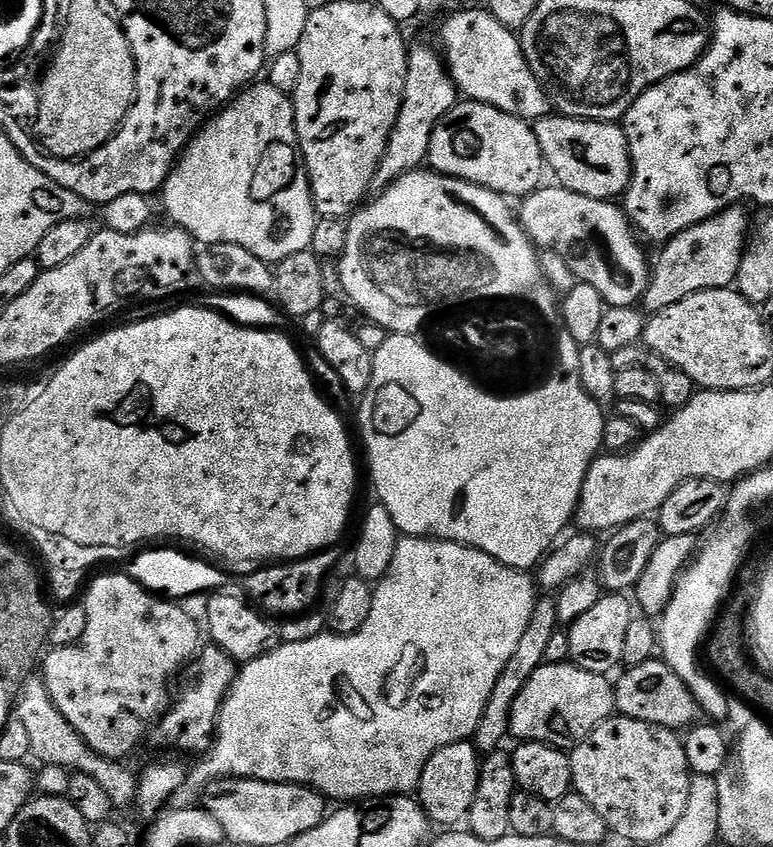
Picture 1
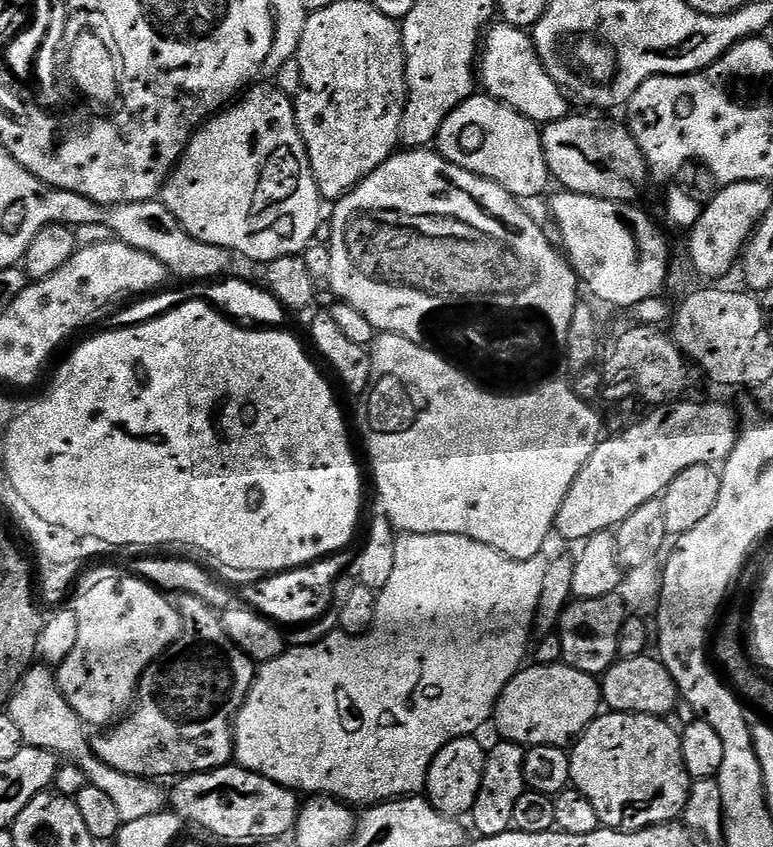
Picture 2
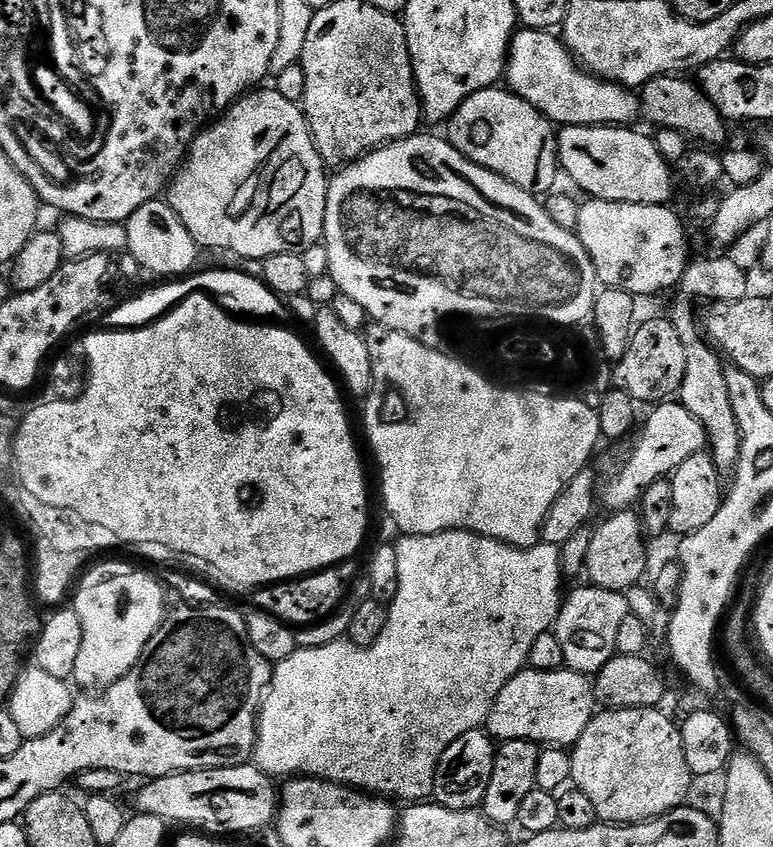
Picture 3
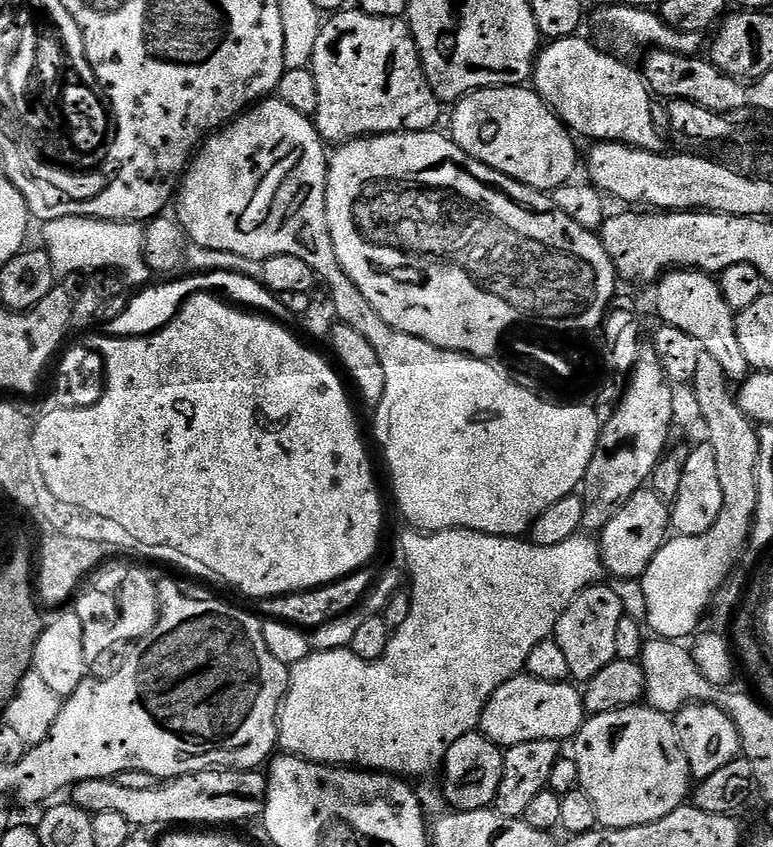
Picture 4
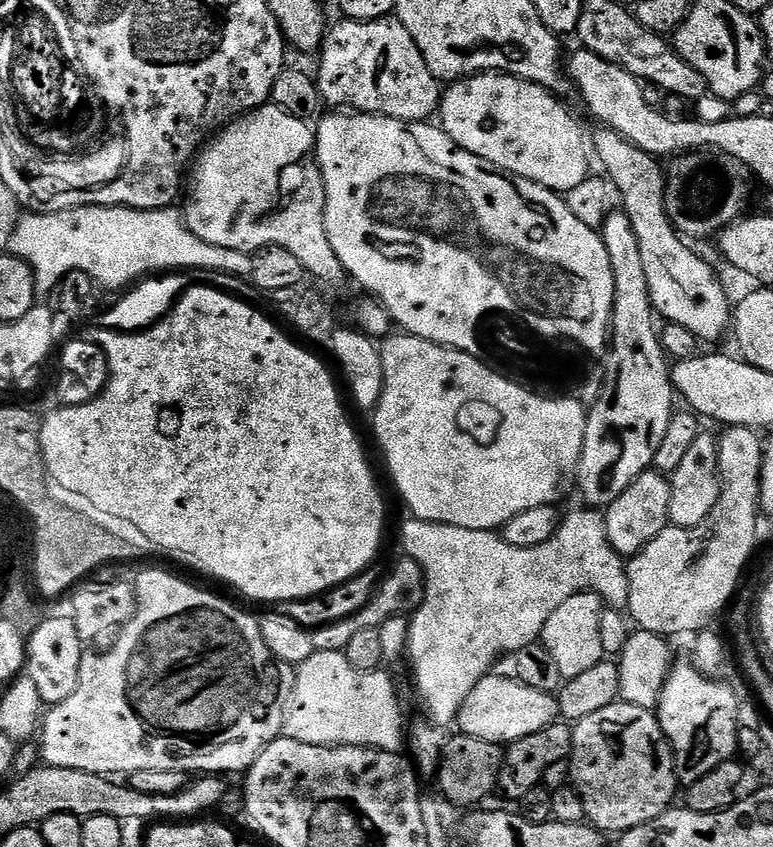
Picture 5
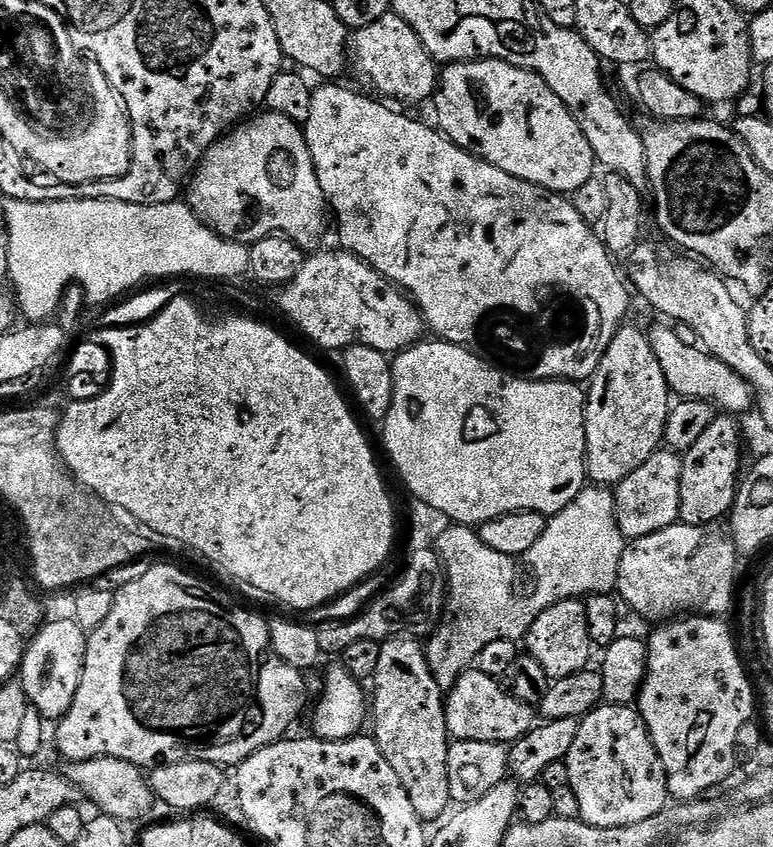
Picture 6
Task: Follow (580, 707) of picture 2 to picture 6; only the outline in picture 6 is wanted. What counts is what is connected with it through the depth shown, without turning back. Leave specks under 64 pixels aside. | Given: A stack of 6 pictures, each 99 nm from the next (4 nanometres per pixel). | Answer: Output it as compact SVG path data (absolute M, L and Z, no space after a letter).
M476 671L464 672L457 678L456 685L447 689L444 709L448 735L452 740L494 742L511 746L533 728L533 705L523 704L518 698L512 696L511 691L501 681L500 685L494 677Z

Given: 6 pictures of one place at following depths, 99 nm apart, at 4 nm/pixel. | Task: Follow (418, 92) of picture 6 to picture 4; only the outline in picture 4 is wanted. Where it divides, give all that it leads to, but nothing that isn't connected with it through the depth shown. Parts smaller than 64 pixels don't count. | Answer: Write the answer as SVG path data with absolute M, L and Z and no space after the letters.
M341 10L321 23L310 71L318 88L314 123L320 139L343 142L385 132L427 132L437 127L441 101L428 85L408 21Z

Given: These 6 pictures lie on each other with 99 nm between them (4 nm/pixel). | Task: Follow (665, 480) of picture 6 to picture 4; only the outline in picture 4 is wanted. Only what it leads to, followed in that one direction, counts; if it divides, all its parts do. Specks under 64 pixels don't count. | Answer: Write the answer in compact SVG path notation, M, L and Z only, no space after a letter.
M641 490L624 501L609 518L607 526L601 528L598 533L600 545L600 560L604 563L604 571L609 577L617 576L615 579L620 582L632 582L641 577L648 566L652 556L663 546L666 537L670 532L670 508L665 500L657 492Z

